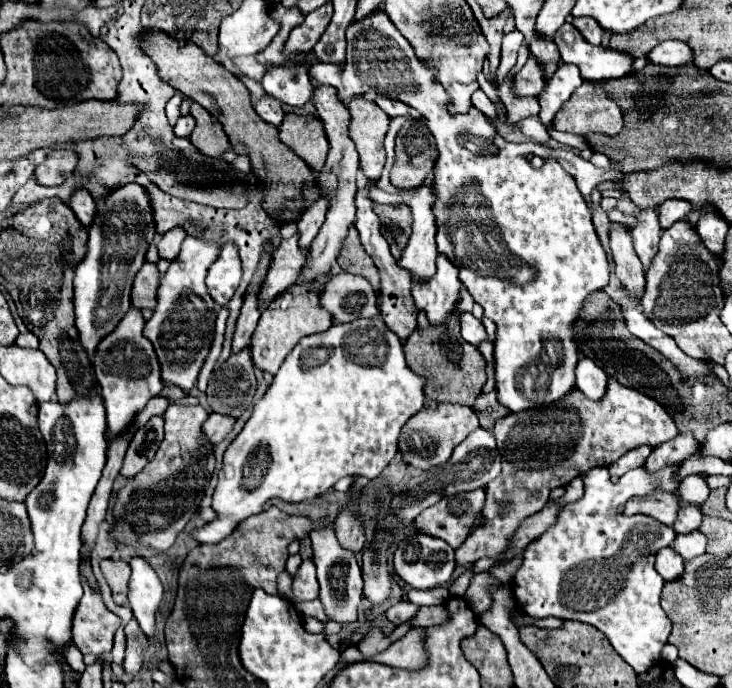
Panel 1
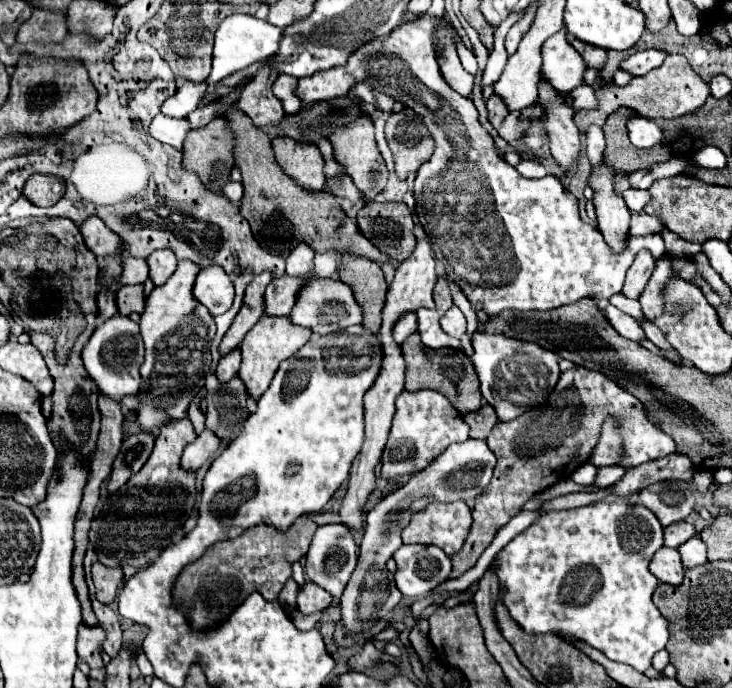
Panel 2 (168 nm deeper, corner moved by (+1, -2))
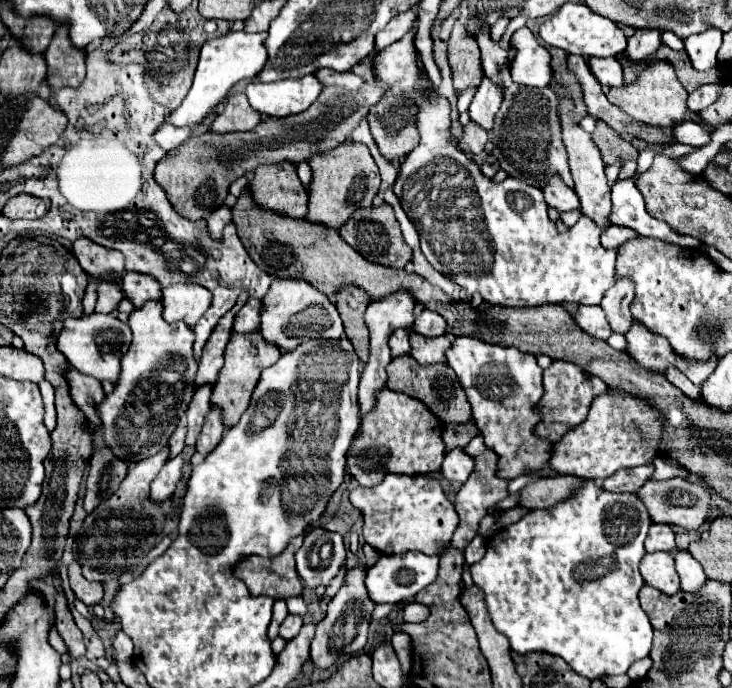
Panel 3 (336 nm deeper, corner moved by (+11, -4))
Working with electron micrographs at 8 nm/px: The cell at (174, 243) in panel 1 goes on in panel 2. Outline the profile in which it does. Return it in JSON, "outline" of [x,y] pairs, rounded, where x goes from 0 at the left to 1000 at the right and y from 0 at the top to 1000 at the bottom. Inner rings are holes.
{"outline":[[[230,360],[208,366],[202,372],[202,387],[205,387],[205,404],[213,416],[224,413],[240,392],[240,372]]]}

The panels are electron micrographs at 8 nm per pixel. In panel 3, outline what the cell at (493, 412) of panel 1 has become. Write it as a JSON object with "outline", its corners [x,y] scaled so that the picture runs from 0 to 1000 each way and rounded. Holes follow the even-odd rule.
{"outline":[[[648,613],[607,619],[604,637],[607,637],[607,645],[609,645],[609,657],[620,654],[620,651],[634,651],[650,631],[653,631],[653,625],[650,625]]]}

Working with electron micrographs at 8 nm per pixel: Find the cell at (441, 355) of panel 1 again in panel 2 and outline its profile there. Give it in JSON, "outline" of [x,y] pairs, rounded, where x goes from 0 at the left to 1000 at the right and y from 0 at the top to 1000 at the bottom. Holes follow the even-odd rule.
{"outline":[[[566,483],[552,500],[549,500],[549,515],[555,523],[555,567],[557,570],[571,570],[571,567],[596,567],[607,573],[617,590],[634,605],[639,599],[650,599],[658,590],[658,573],[656,573],[656,555],[653,544],[648,541],[648,532],[642,520],[631,509],[615,509],[615,506],[582,506],[574,494],[574,488]]]}

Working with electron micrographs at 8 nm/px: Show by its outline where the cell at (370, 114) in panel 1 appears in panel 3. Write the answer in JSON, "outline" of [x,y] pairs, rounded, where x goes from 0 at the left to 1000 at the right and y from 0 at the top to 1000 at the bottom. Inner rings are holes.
{"outline":[[[470,206],[451,221],[429,224],[421,238],[426,244],[426,265],[421,270],[421,311],[415,314],[421,323],[464,334],[464,328],[481,314],[484,305],[508,299],[508,291],[516,282],[519,253],[497,209]]]}

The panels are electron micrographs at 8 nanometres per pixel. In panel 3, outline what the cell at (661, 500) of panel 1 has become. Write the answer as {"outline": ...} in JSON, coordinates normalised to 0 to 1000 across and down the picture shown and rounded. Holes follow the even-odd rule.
{"outline":[[[915,695],[915,698],[904,698],[904,701],[885,698],[872,712],[872,721],[883,733],[891,759],[929,765],[929,767],[937,767],[940,773],[945,773],[945,770],[951,773],[970,753],[973,724],[978,721],[978,715],[967,706],[954,703],[954,701],[943,701],[943,698],[934,698],[934,695]]]}

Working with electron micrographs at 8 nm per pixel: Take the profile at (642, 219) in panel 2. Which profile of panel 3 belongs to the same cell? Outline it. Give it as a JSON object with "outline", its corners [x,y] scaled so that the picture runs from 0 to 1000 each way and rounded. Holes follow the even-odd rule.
{"outline":[[[831,328],[831,334],[825,334],[822,343],[820,343],[820,355],[828,363],[836,363],[836,360],[847,358],[850,352],[855,352],[858,346],[869,346],[869,337],[850,331],[850,328]]]}

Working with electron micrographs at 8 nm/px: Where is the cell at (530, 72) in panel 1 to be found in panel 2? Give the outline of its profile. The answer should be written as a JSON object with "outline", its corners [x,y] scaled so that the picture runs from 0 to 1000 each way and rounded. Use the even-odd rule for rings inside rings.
{"outline":[[[672,137],[672,140],[667,142],[664,154],[667,154],[667,174],[669,174],[672,183],[680,189],[683,180],[686,180],[686,174],[694,169],[694,166],[691,166],[691,151],[686,151],[686,145],[680,145],[680,140]]]}

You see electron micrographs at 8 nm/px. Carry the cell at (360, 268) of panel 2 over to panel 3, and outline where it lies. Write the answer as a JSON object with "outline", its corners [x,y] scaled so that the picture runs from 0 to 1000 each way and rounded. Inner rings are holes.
{"outline":[[[473,416],[459,427],[459,448],[470,468],[470,483],[495,526],[503,523],[503,477],[497,471],[497,451],[505,442],[497,422]]]}

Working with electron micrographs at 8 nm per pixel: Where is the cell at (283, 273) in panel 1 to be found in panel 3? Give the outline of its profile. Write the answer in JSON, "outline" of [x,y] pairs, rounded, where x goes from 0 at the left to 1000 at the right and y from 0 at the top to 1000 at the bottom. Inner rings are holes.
{"outline":[[[336,424],[328,427],[322,445],[320,445],[311,456],[306,456],[306,459],[298,465],[295,477],[290,480],[290,485],[287,485],[281,503],[279,503],[279,515],[276,515],[276,520],[270,523],[270,541],[268,541],[268,555],[265,555],[268,564],[273,564],[273,561],[279,561],[279,558],[292,561],[295,547],[298,547],[298,541],[301,541],[301,535],[303,535],[303,526],[306,526],[306,506],[309,506],[309,500],[311,500],[311,494],[314,494],[314,488],[317,488],[320,459],[325,456],[325,451],[333,445],[336,436],[339,436],[339,427],[336,427]]]}

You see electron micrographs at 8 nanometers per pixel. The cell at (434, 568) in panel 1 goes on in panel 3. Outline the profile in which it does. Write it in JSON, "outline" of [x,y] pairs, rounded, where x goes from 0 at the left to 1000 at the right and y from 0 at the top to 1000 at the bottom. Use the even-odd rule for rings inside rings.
{"outline":[[[555,802],[546,808],[519,808],[519,814],[500,831],[500,858],[508,875],[514,878],[541,878],[555,869],[566,869],[579,852],[596,843],[598,831],[598,805],[585,808],[574,802]]]}

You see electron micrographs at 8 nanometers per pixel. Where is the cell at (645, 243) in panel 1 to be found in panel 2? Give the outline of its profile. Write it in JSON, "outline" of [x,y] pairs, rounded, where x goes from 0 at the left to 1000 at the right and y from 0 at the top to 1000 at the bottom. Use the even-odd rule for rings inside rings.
{"outline":[[[874,363],[869,369],[866,384],[858,390],[858,398],[855,398],[855,410],[852,410],[850,424],[858,433],[872,433],[877,427],[883,410],[888,407],[891,395],[893,395],[893,372],[888,369],[888,363]]]}

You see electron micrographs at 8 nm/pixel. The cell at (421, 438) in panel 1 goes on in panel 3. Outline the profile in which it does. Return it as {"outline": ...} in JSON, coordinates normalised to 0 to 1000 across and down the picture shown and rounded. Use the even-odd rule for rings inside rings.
{"outline":[[[525,564],[514,573],[514,596],[497,602],[492,610],[492,622],[473,660],[475,683],[492,706],[514,706],[533,686],[598,692],[607,669],[604,625],[607,616],[574,581]]]}

